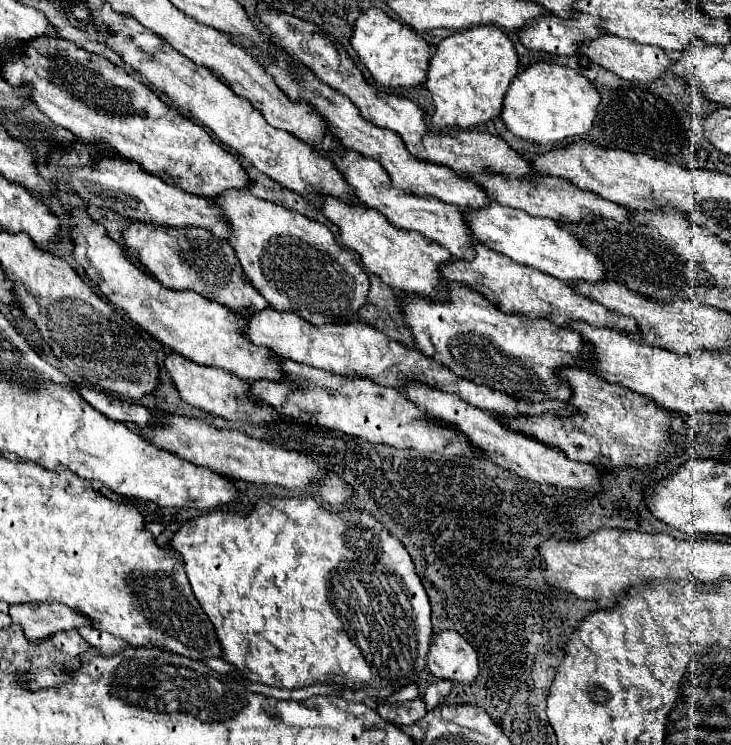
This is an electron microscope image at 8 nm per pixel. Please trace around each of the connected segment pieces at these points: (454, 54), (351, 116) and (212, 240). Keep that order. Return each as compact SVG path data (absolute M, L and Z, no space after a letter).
M480 25L446 37L438 43L434 57L430 59L426 81L436 107L432 117L434 127L470 129L496 119L502 113L504 95L516 73L516 49L496 25Z
M266 59L264 63L266 73L270 73L276 81L276 85L286 93L286 97L290 97L292 101L304 101L308 105L312 105L314 111L318 111L318 115L326 121L328 129L332 131L332 135L348 149L354 149L358 153L362 153L364 157L372 157L378 163L382 163L392 179L392 183L404 191L416 193L416 195L432 195L438 197L444 203L454 203L462 209L470 207L470 209L480 209L486 207L490 201L486 197L486 193L470 179L470 177L460 177L456 175L452 169L446 169L442 165L434 165L422 159L416 159L410 155L410 151L404 147L404 141L388 129L376 127L370 121L366 121L358 107L344 97L340 91L324 85L318 77L314 77L314 73L302 65L302 69L298 69L298 77L294 77L290 73L290 69L286 69L286 65L274 65L274 61Z
M142 221L130 223L124 233L124 247L128 257L136 257L154 279L170 289L196 291L202 297L224 305L234 313L256 313L268 307L268 301L246 279L240 261L228 241L214 237L208 229L198 227L166 227Z

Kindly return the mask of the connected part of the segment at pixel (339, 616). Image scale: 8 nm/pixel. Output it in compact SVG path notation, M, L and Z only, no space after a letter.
M264 495L248 515L238 515L238 513L218 509L187 521L178 533L174 533L170 547L178 551L184 559L192 591L196 593L198 603L202 605L204 613L210 617L210 621L216 627L218 639L224 649L224 659L234 663L248 681L264 683L270 687L300 689L314 683L344 679L344 683L354 683L356 687L360 685L370 685L376 689L392 687L398 691L404 685L418 681L420 673L426 667L426 655L432 637L428 595L420 583L420 577L414 571L414 563L408 551L404 549L402 541L390 535L390 531L386 531L386 527L378 519L374 519L374 515L368 511L350 507L342 513L334 513L322 507L322 503L318 503L312 495L290 497L290 499Z

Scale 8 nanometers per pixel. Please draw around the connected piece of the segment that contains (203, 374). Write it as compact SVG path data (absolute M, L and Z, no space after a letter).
M168 353L166 359L164 359L164 367L174 383L174 387L178 389L180 397L194 405L194 407L200 407L212 415L220 415L228 421L250 421L250 423L260 423L260 421L274 421L274 419L280 419L280 415L270 409L268 405L264 403L258 403L252 395L250 395L250 381L242 381L238 377L234 377L232 373L226 373L222 369L216 369L216 367L204 367L204 365L198 365L190 359L184 359L180 353Z

